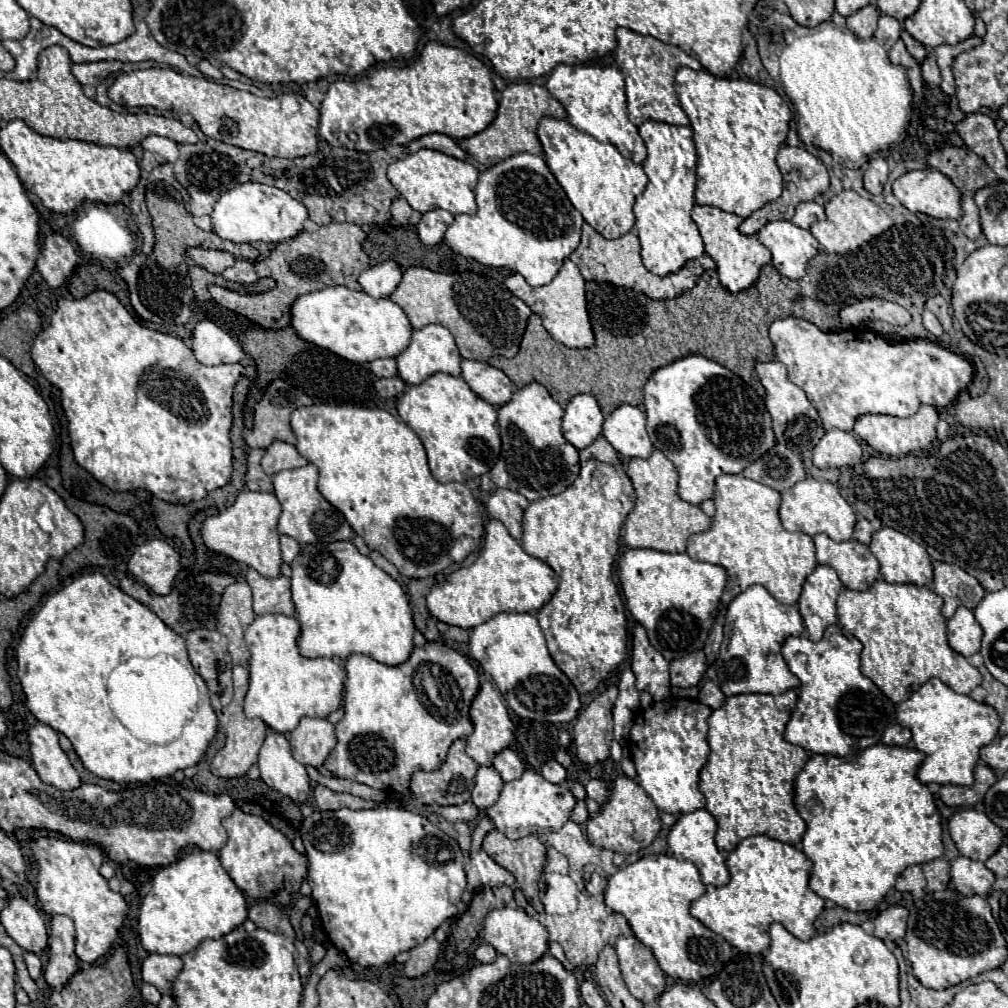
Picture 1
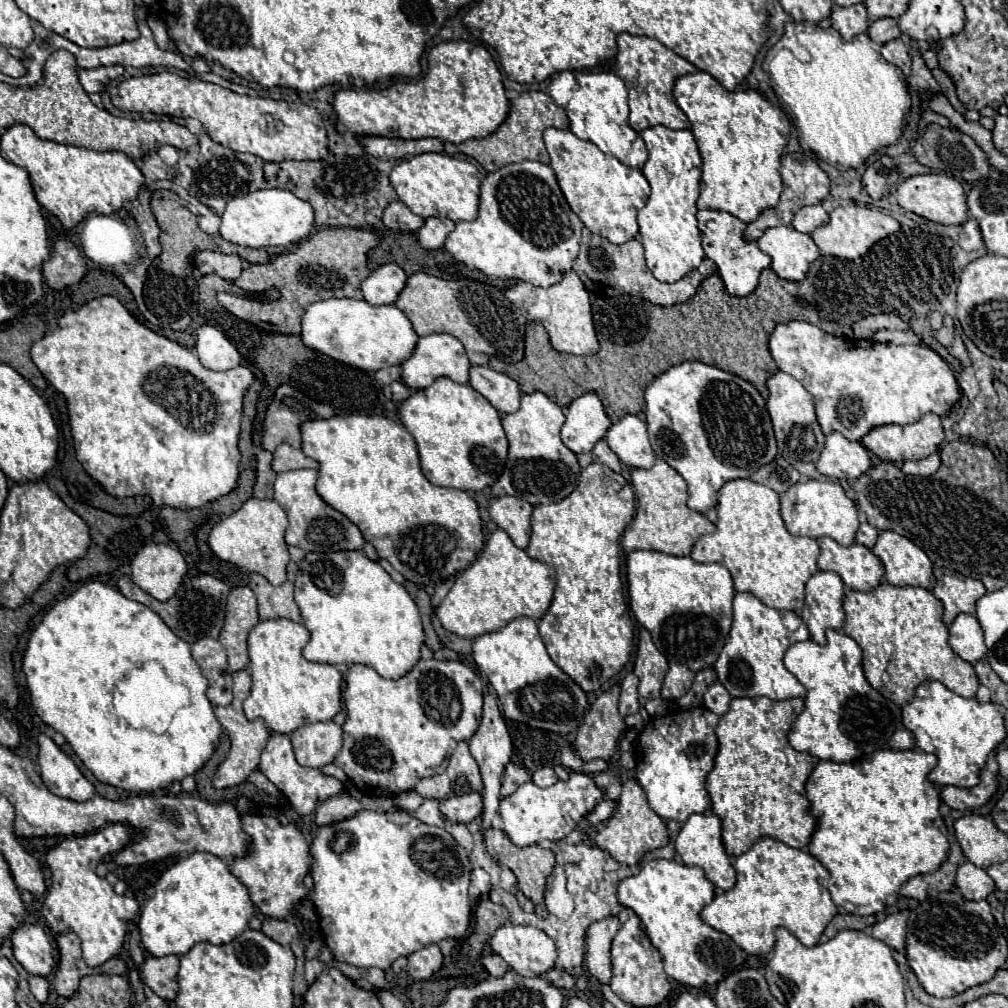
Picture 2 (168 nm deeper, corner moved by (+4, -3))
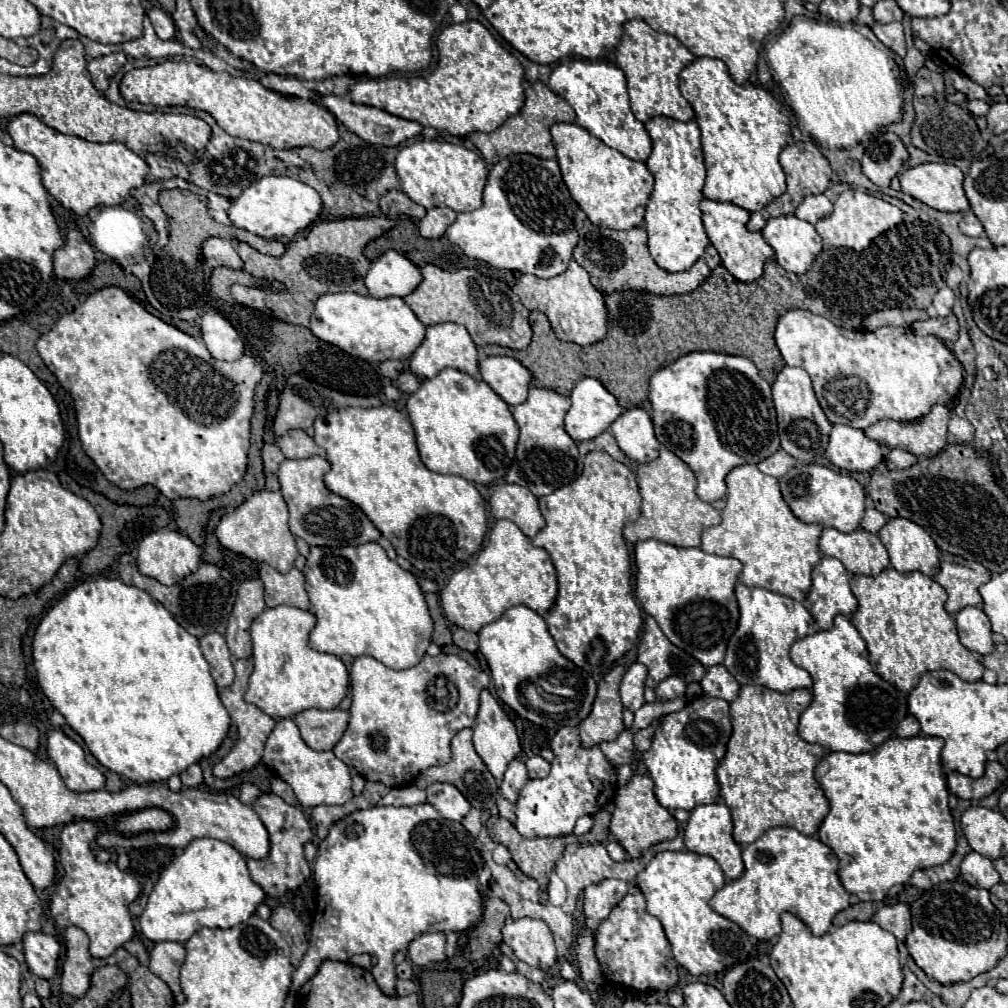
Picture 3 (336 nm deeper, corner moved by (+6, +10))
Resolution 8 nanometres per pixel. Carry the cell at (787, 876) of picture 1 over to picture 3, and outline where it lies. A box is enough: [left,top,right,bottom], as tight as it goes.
[710,828,850,940]

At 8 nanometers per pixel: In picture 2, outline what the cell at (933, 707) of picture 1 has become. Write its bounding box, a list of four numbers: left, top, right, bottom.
[902,681,1006,789]

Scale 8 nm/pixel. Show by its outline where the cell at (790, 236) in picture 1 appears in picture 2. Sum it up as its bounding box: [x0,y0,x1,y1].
[756,227,820,281]

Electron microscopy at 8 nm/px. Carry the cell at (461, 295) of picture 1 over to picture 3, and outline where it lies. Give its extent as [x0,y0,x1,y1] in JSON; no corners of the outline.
[404,264,532,350]

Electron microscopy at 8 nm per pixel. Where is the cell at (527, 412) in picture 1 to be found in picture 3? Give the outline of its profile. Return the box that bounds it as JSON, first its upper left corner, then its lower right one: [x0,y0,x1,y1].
[504,388,582,496]

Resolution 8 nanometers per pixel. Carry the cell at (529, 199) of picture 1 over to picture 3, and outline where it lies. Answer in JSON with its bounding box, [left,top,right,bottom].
[418,154,586,278]

